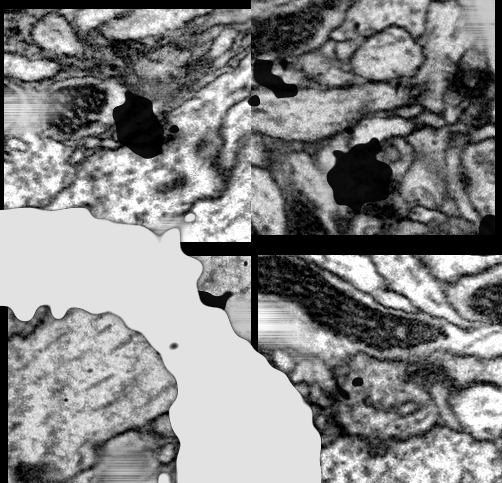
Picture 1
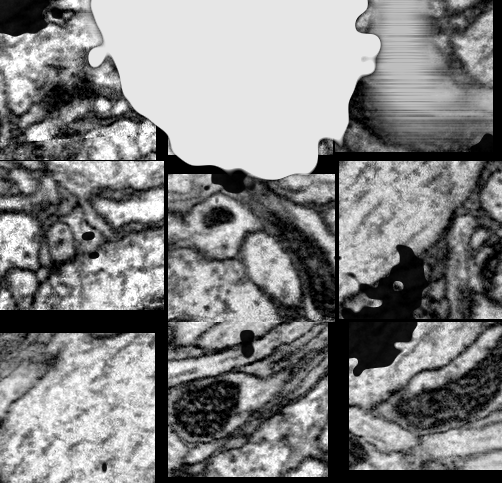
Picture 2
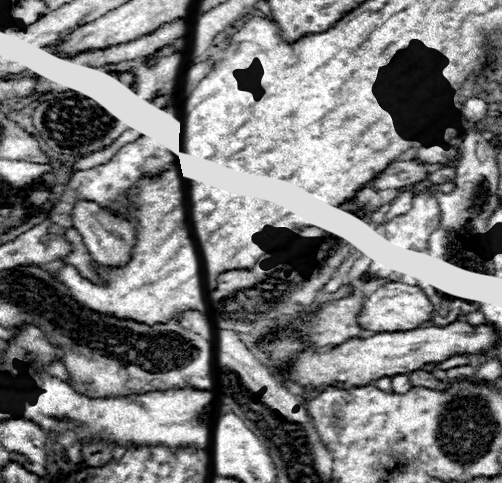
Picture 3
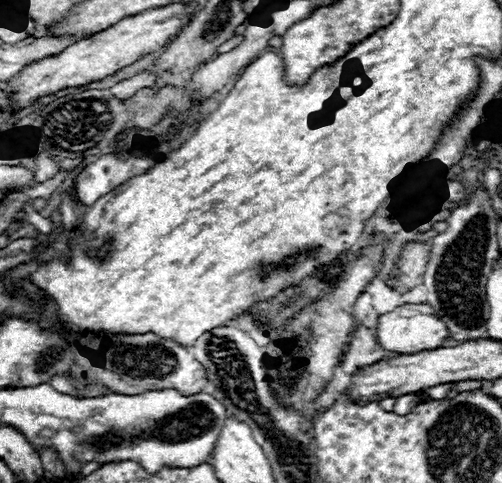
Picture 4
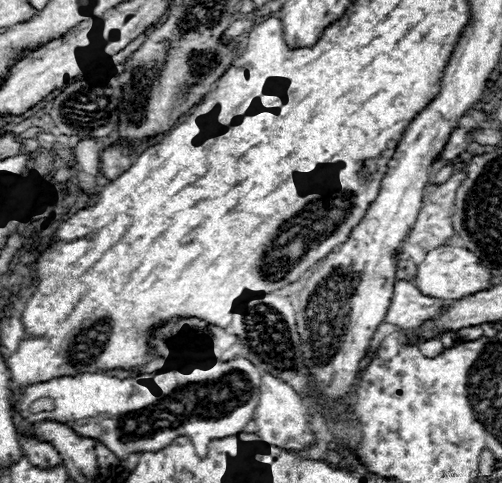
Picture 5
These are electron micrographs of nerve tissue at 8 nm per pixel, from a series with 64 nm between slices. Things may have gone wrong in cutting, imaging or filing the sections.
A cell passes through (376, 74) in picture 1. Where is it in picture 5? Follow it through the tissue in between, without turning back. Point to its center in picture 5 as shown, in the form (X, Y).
(452, 273)

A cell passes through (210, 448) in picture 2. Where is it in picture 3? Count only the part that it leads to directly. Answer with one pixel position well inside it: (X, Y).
(22, 174)

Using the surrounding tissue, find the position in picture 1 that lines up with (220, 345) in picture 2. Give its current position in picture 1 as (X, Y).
(104, 44)

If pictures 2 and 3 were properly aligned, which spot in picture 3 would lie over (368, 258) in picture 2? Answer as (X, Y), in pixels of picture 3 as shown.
(380, 134)

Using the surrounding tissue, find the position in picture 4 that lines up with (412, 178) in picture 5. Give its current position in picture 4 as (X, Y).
(390, 231)

